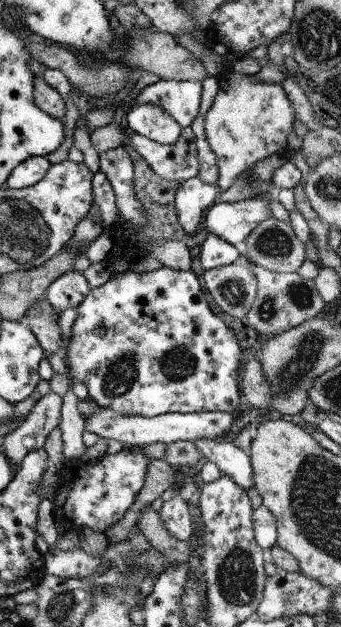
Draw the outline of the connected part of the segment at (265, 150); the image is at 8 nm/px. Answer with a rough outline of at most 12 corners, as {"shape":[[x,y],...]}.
{"shape":[[226,69],[205,114],[220,192],[294,128],[282,84]]}

